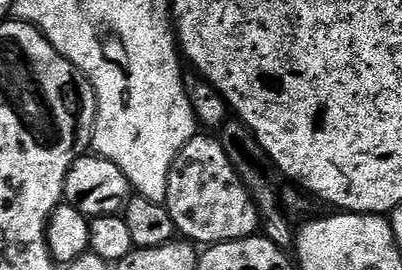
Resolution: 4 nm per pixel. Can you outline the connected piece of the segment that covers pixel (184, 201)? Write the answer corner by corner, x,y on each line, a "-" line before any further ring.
195,134
176,154
164,203
168,214
172,214
177,235
198,246
243,240
260,228
257,206
237,177
220,140
210,134

